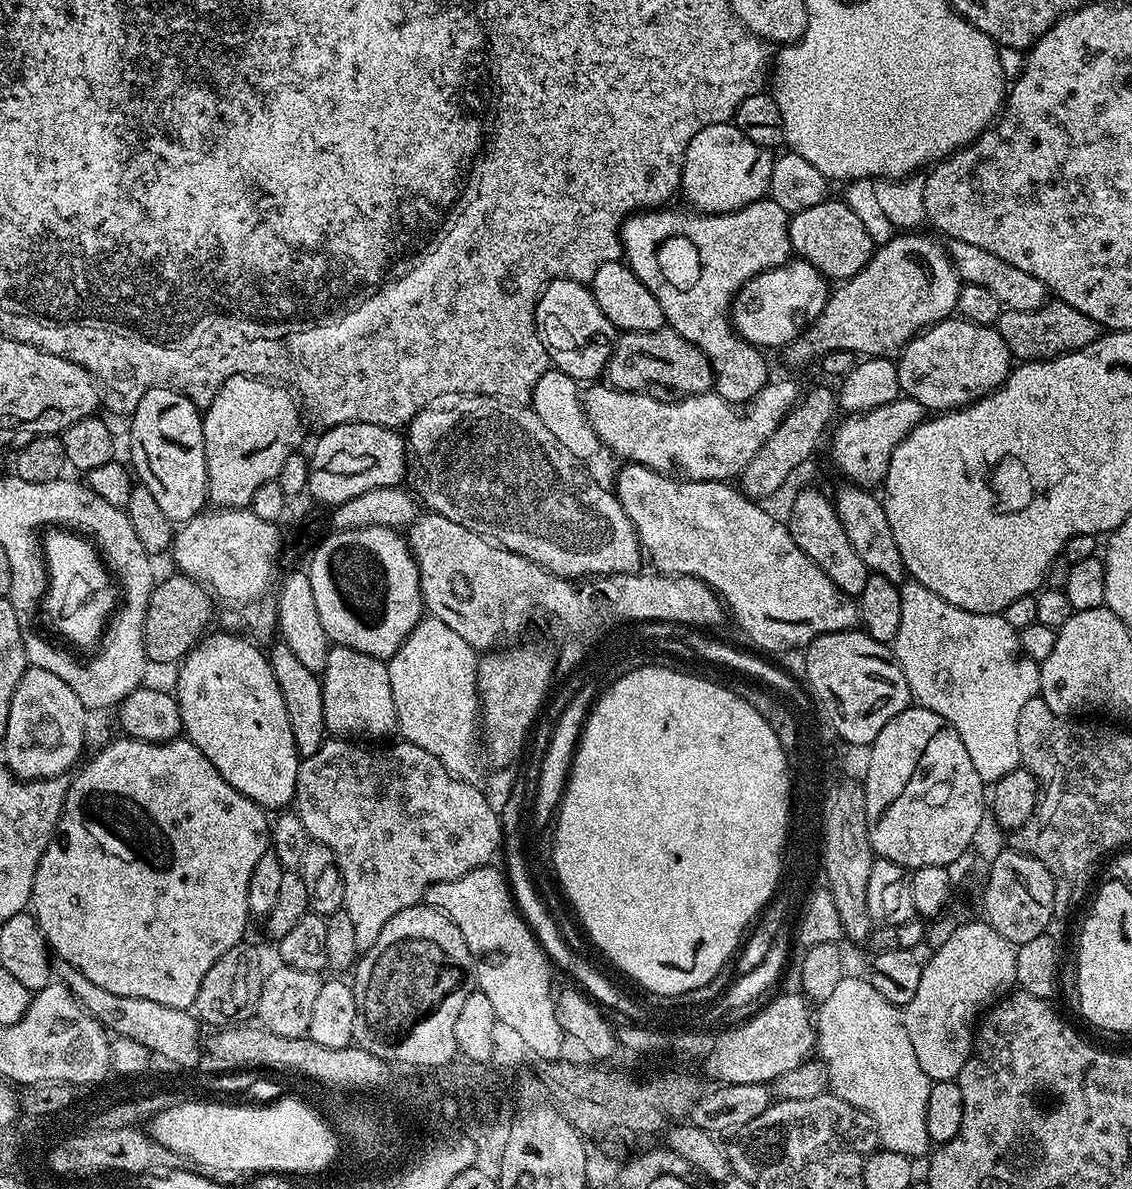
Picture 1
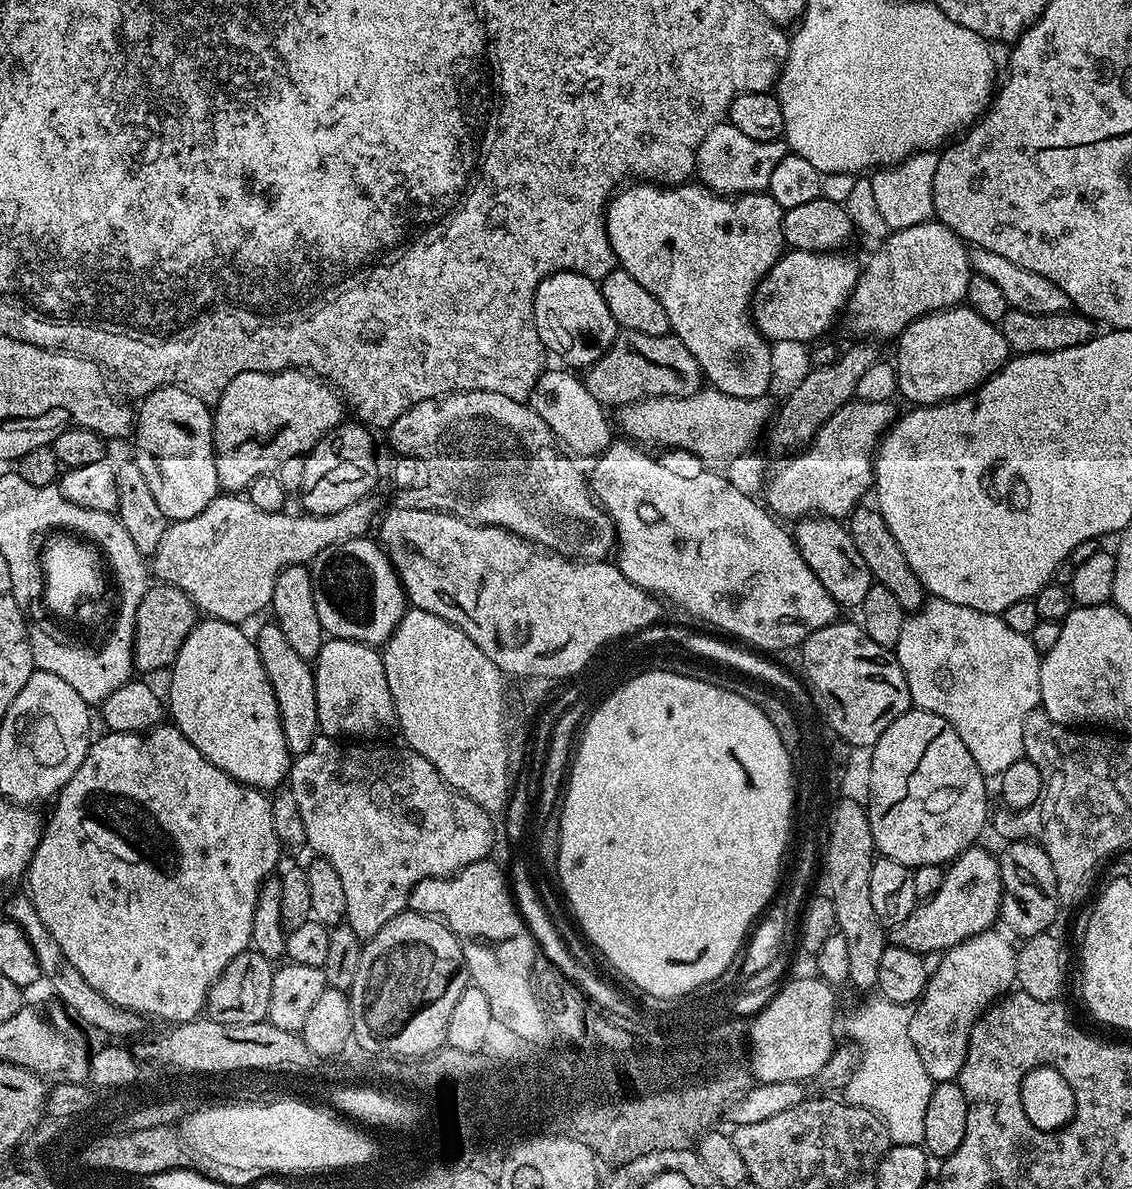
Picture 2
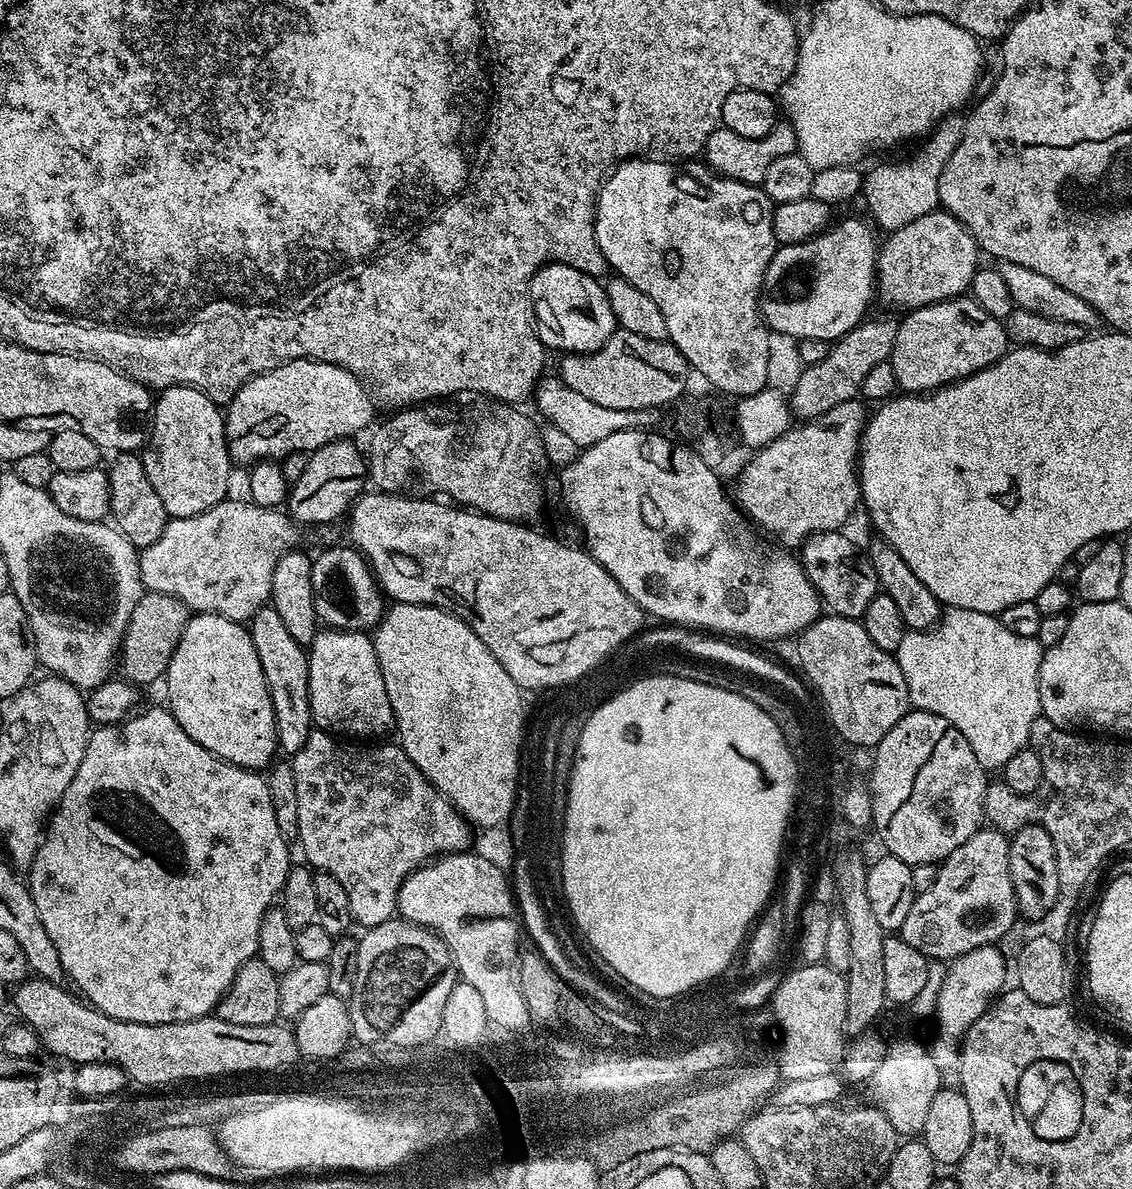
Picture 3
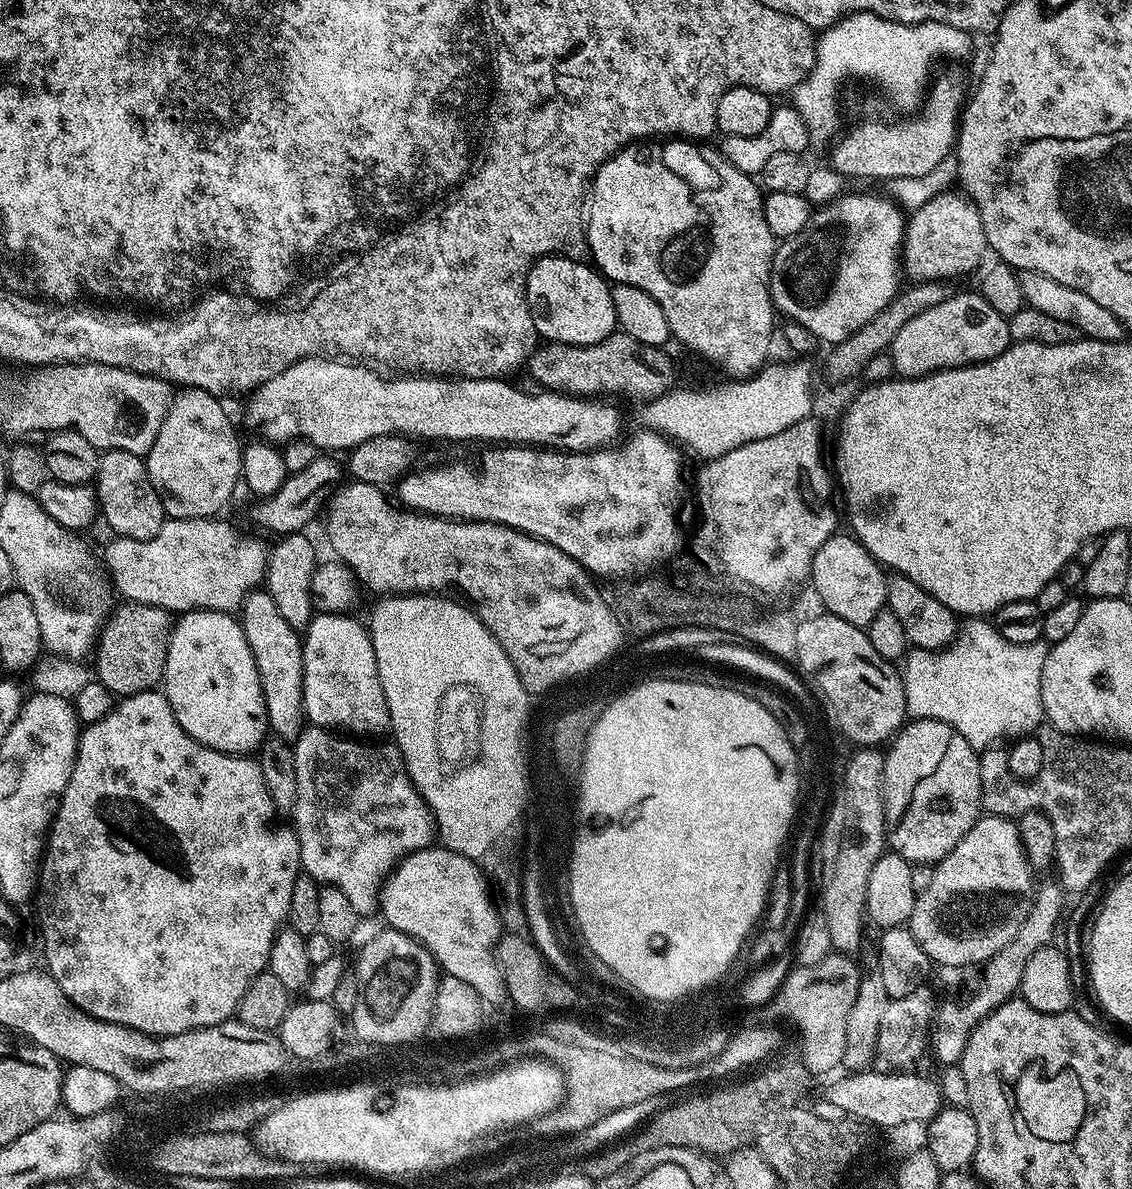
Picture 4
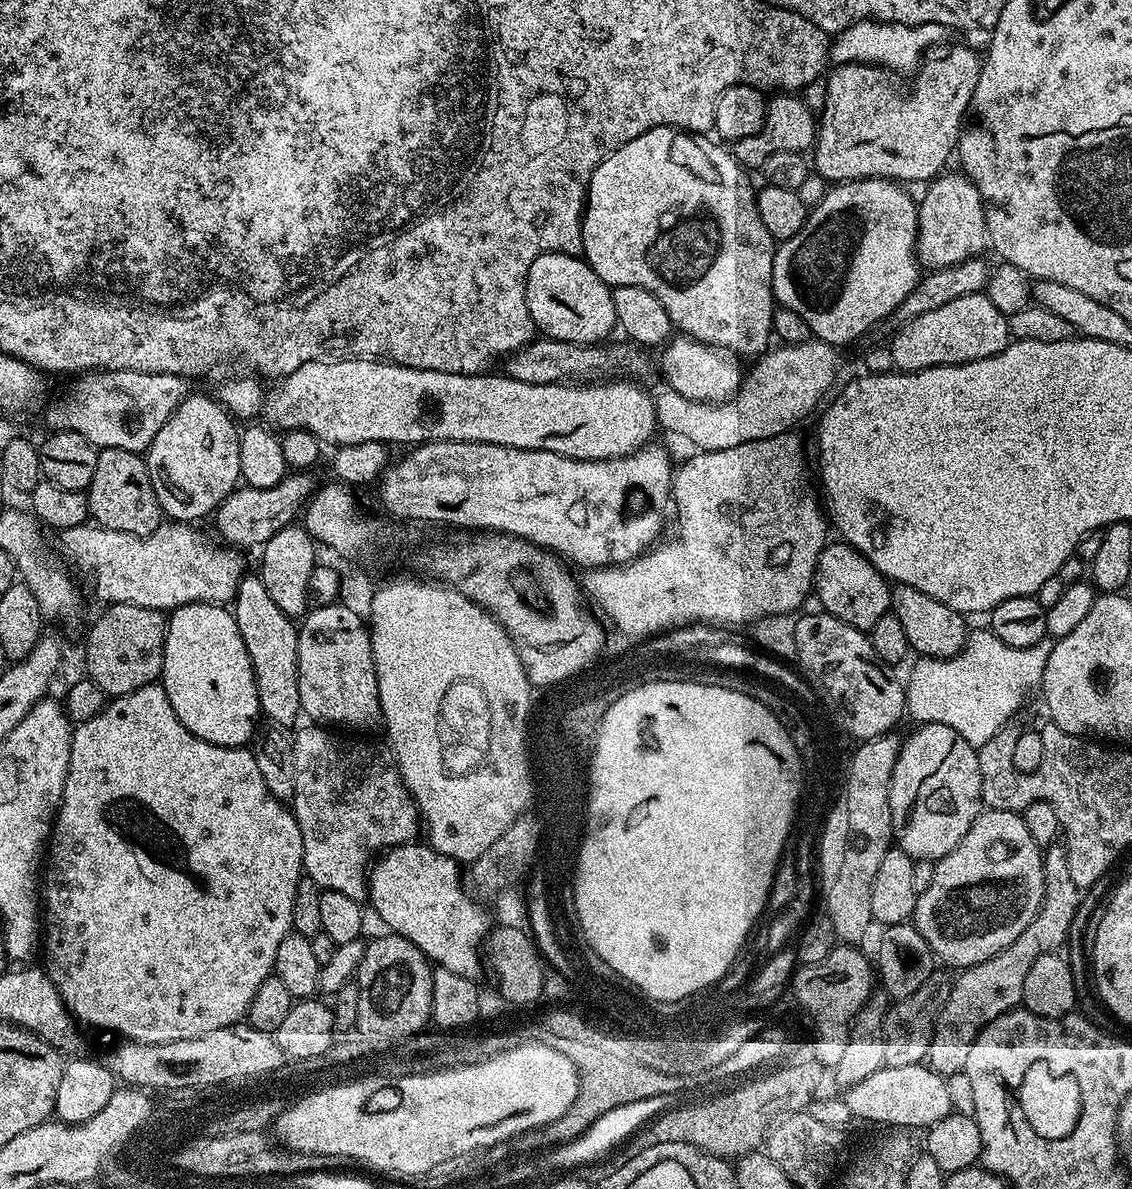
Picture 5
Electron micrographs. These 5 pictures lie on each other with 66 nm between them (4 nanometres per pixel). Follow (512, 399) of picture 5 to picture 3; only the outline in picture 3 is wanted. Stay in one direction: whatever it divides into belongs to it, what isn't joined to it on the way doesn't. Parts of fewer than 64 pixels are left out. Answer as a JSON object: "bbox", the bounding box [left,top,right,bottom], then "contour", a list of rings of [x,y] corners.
{"bbox":[224,360,373,466],"contour":[[[289,360],[288,363],[273,368],[271,372],[263,372],[260,376],[252,376],[249,380],[236,391],[234,398],[228,401],[226,411],[224,412],[224,433],[226,434],[226,442],[228,443],[228,453],[230,458],[237,465],[245,464],[251,466],[261,460],[283,461],[284,457],[294,454],[295,452],[313,453],[316,449],[326,446],[335,440],[346,440],[355,437],[355,432],[360,432],[372,420],[372,404],[373,397],[370,395],[369,389],[363,380],[353,372],[346,371],[345,368],[339,368],[336,364],[328,364],[325,360]]]}

